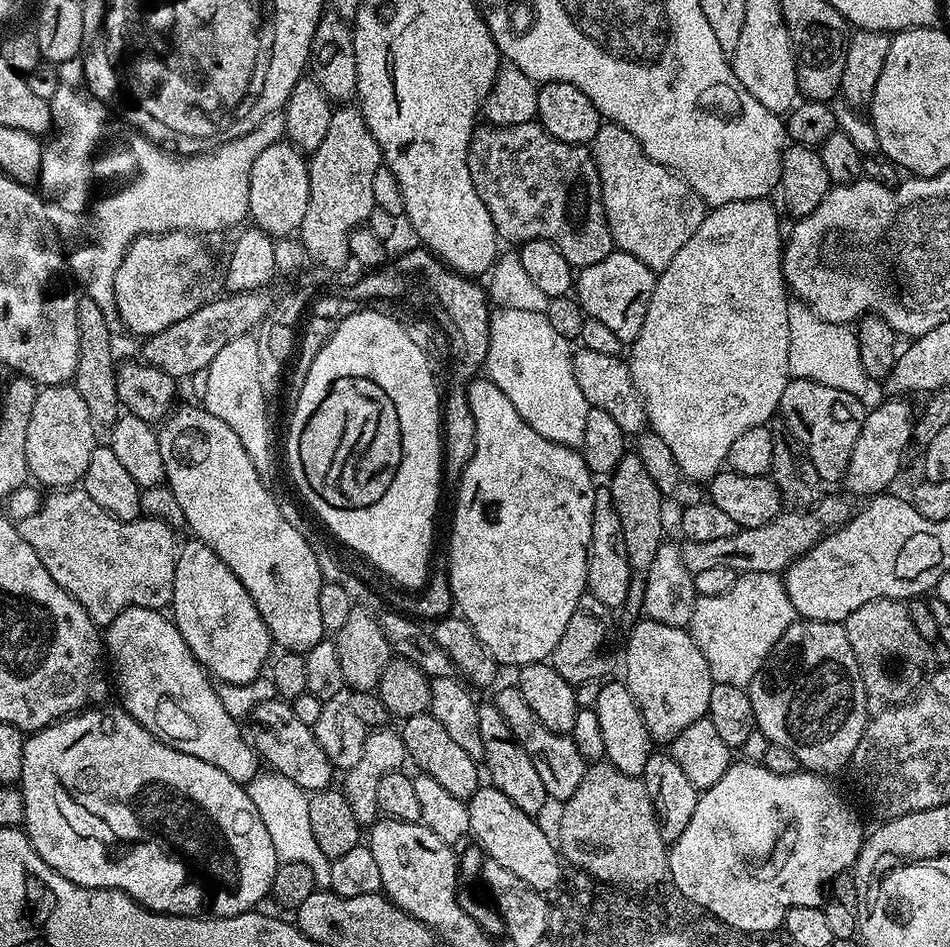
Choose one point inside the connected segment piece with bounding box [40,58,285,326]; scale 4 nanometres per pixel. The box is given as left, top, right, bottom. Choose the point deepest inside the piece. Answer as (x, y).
(110, 184)

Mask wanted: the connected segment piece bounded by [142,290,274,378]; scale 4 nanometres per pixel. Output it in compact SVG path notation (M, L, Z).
M261 290L217 296L210 303L194 310L194 314L174 322L174 326L168 326L166 330L147 337L143 341L143 363L153 364L158 370L177 378L192 376L195 372L203 373L210 362L214 362L214 357L218 350L222 350L222 346L230 346L234 338L249 335L253 330L259 329L273 307L274 296L270 293L271 291Z

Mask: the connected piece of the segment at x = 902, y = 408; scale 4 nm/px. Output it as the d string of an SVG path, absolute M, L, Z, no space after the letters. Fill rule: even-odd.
M904 398L881 399L876 409L869 411L864 417L862 434L858 434L858 442L854 442L854 454L850 454L848 469L844 471L843 487L846 486L856 496L871 498L889 491L888 488L896 480L900 472L900 459L904 456L908 444L913 443L912 425L914 408Z

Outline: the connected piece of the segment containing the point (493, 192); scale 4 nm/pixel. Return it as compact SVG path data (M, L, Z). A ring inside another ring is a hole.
M484 122L472 134L472 141L468 147L468 165L470 166L470 178L474 182L474 190L478 190L478 198L482 198L482 206L486 206L486 210L490 210L490 222L494 222L494 230L501 241L509 240L512 243L509 245L519 246L531 240L545 240L554 245L562 254L562 258L566 258L566 262L576 270L586 266L594 266L594 262L602 262L602 258L606 258L613 252L614 245L606 218L606 210L602 202L602 190L596 169L596 160L585 145L562 142L550 135L538 122L519 124L518 126L498 126Z

